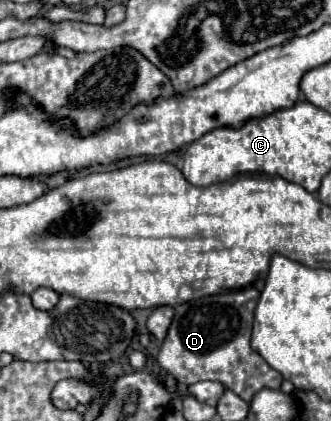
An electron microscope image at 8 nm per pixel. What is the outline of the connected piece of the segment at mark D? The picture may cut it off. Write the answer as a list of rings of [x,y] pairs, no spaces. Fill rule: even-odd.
[[[244,287],[178,305],[168,335],[158,353],[160,379],[170,373],[180,385],[192,385],[206,379],[220,381],[226,389],[238,393],[248,403],[264,387],[280,389],[282,375],[266,365],[266,361],[250,347],[254,307],[258,297],[258,289]]]

